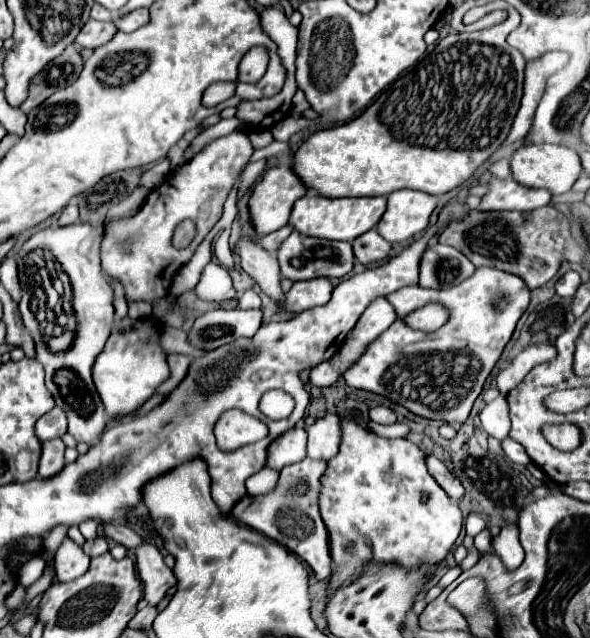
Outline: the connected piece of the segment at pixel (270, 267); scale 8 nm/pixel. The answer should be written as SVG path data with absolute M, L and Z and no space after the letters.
M242 237L238 241L240 265L242 269L258 283L260 291L264 291L276 305L284 303L284 291L280 289L280 267L274 253L266 251L254 237Z

